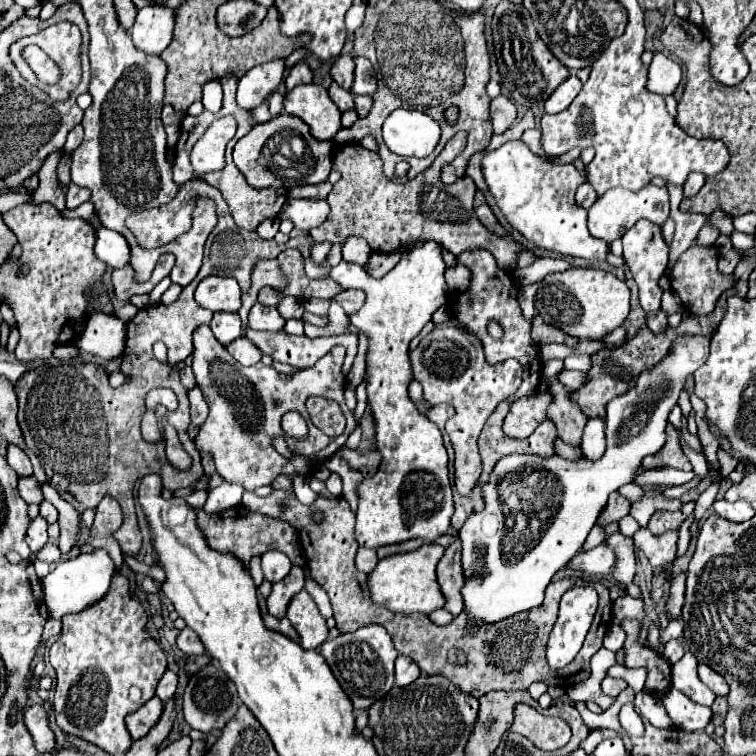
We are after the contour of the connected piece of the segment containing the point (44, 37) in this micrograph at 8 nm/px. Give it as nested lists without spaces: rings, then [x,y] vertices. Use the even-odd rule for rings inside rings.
[[[58,22],[58,24],[46,28],[46,30],[38,32],[38,34],[24,37],[12,44],[9,54],[10,58],[14,60],[16,68],[22,72],[22,76],[24,76],[31,85],[38,86],[38,88],[42,88],[43,91],[46,91],[52,100],[66,100],[66,98],[70,96],[70,92],[72,92],[72,90],[78,86],[78,82],[80,82],[80,30],[78,30],[76,24],[70,24],[70,22]],[[32,44],[40,46],[40,48],[42,48],[42,50],[44,50],[44,52],[60,66],[60,70],[62,70],[60,82],[50,86],[48,89],[46,89],[46,84],[43,84],[36,78],[36,74],[32,72],[32,68],[28,66],[28,62],[21,56],[22,50]]]

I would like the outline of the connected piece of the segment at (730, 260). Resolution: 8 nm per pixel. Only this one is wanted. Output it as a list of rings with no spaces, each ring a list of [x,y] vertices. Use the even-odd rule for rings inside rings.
[[[731,250],[728,253],[720,256],[717,265],[718,270],[724,275],[730,275],[733,273],[739,261],[739,253],[735,250]]]

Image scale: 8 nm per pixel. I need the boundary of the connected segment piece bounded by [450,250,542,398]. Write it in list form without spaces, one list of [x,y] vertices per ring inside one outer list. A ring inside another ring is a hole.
[[[474,250],[474,252],[464,252],[458,256],[458,262],[468,266],[472,270],[472,284],[470,290],[462,292],[462,294],[454,294],[450,306],[454,308],[456,318],[462,322],[464,328],[468,328],[470,332],[474,332],[482,344],[484,344],[484,352],[486,352],[486,362],[490,364],[498,364],[509,358],[516,358],[518,362],[522,362],[524,368],[524,380],[520,384],[520,388],[516,390],[514,398],[524,398],[530,394],[536,394],[536,388],[540,384],[542,378],[542,360],[538,360],[540,352],[538,346],[530,340],[530,322],[524,320],[520,304],[516,300],[516,286],[512,282],[510,272],[500,270],[496,266],[494,256],[488,250]],[[490,320],[496,320],[502,326],[502,338],[492,338],[488,334],[488,324]]]

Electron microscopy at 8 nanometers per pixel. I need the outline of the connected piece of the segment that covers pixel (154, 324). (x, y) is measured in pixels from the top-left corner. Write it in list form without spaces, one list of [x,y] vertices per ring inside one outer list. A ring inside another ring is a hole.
[[[189,181],[180,186],[177,196],[168,204],[156,208],[142,209],[126,218],[126,228],[136,236],[140,248],[158,248],[166,244],[166,240],[174,240],[176,236],[190,230],[190,214],[196,206],[198,197],[209,197],[216,200],[218,212],[218,226],[212,230],[206,250],[204,250],[204,264],[196,280],[182,290],[178,300],[170,306],[158,304],[138,310],[138,314],[127,323],[126,349],[121,370],[128,380],[120,388],[112,388],[108,384],[108,372],[96,362],[64,362],[64,364],[46,364],[46,374],[24,374],[16,384],[16,394],[20,402],[18,422],[26,438],[26,446],[38,454],[48,474],[50,486],[58,490],[58,494],[70,502],[78,512],[86,510],[88,506],[98,506],[104,496],[112,496],[118,500],[124,522],[114,532],[120,548],[126,550],[130,556],[140,552],[142,536],[136,520],[134,508],[134,484],[144,472],[158,472],[160,478],[166,482],[168,490],[186,488],[196,482],[204,470],[200,466],[200,454],[196,452],[194,442],[188,438],[186,428],[190,424],[188,414],[188,394],[180,382],[178,370],[174,364],[184,362],[192,354],[192,332],[200,324],[208,324],[212,320],[212,312],[198,306],[194,300],[194,290],[198,282],[212,274],[228,274],[232,278],[246,278],[250,288],[250,274],[254,262],[258,258],[276,258],[286,248],[296,248],[304,256],[306,274],[310,278],[326,278],[326,270],[330,270],[328,262],[322,266],[314,266],[310,258],[310,234],[300,232],[298,236],[290,238],[286,244],[276,244],[274,240],[264,240],[256,232],[242,230],[234,224],[228,204],[224,202],[222,194],[204,181]],[[154,342],[164,342],[168,348],[166,364],[156,360],[152,354]],[[152,388],[170,388],[178,396],[178,408],[172,412],[172,426],[176,426],[180,442],[184,450],[192,458],[190,470],[176,470],[166,454],[164,454],[164,438],[158,442],[146,442],[140,434],[140,418],[146,412],[144,398]]]

